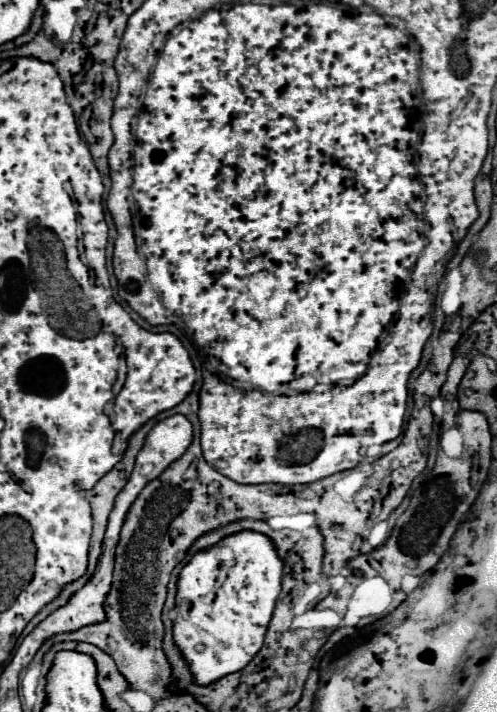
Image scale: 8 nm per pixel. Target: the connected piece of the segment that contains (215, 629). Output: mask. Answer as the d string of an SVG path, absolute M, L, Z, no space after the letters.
M243 530L231 536L221 538L217 544L207 550L197 552L179 572L177 578L177 596L175 596L175 620L173 620L173 642L179 648L181 656L189 664L193 682L199 686L209 686L221 680L227 674L243 670L253 656L261 650L265 642L265 632L271 622L277 596L281 592L283 578L283 560L277 554L275 542L261 534Z

